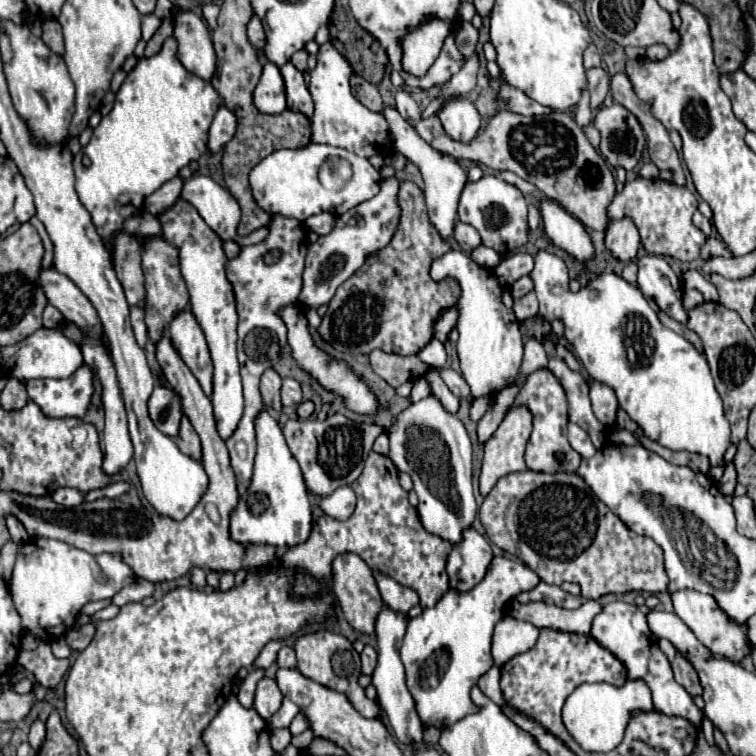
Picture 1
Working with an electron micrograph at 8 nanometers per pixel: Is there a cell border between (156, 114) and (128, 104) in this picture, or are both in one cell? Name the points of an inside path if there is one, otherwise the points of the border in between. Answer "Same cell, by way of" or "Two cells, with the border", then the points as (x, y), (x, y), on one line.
Same cell, by way of (141, 114)

